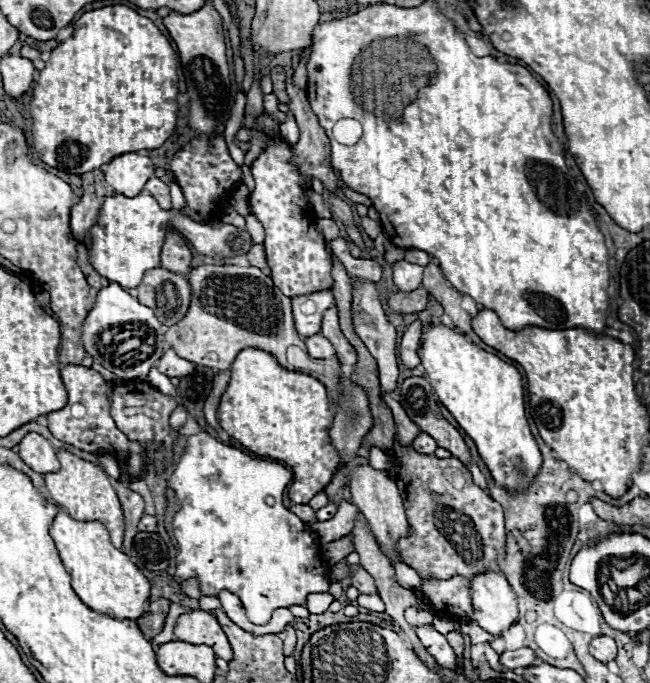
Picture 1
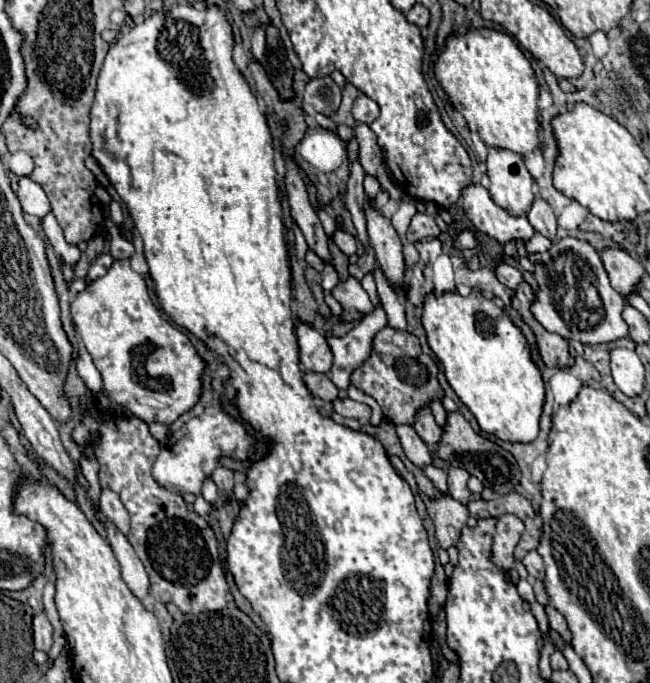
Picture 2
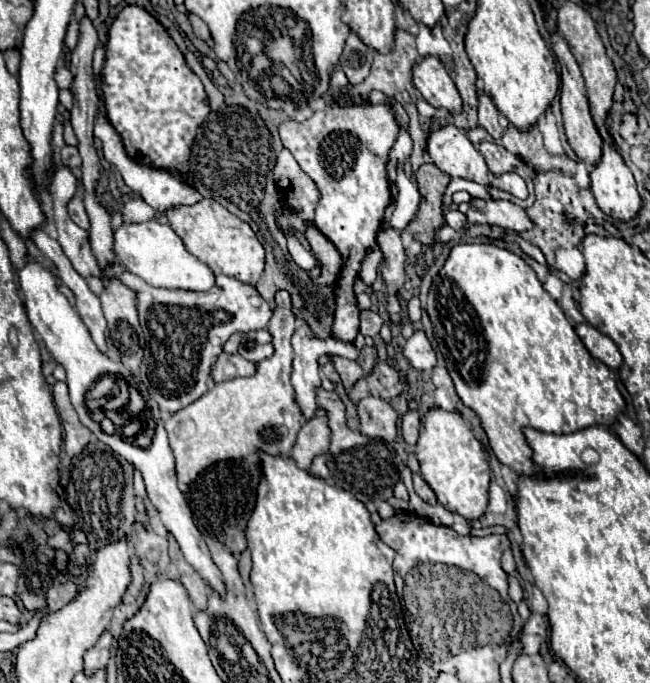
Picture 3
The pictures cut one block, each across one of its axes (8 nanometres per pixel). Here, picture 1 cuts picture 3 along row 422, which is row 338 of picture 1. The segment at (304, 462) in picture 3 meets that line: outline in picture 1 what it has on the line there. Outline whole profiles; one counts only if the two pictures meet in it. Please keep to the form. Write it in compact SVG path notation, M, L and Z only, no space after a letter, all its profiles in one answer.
M322 334L306 336L304 342L306 342L306 348L308 348L310 356L314 356L314 358L330 358L330 356L334 356L334 346Z

